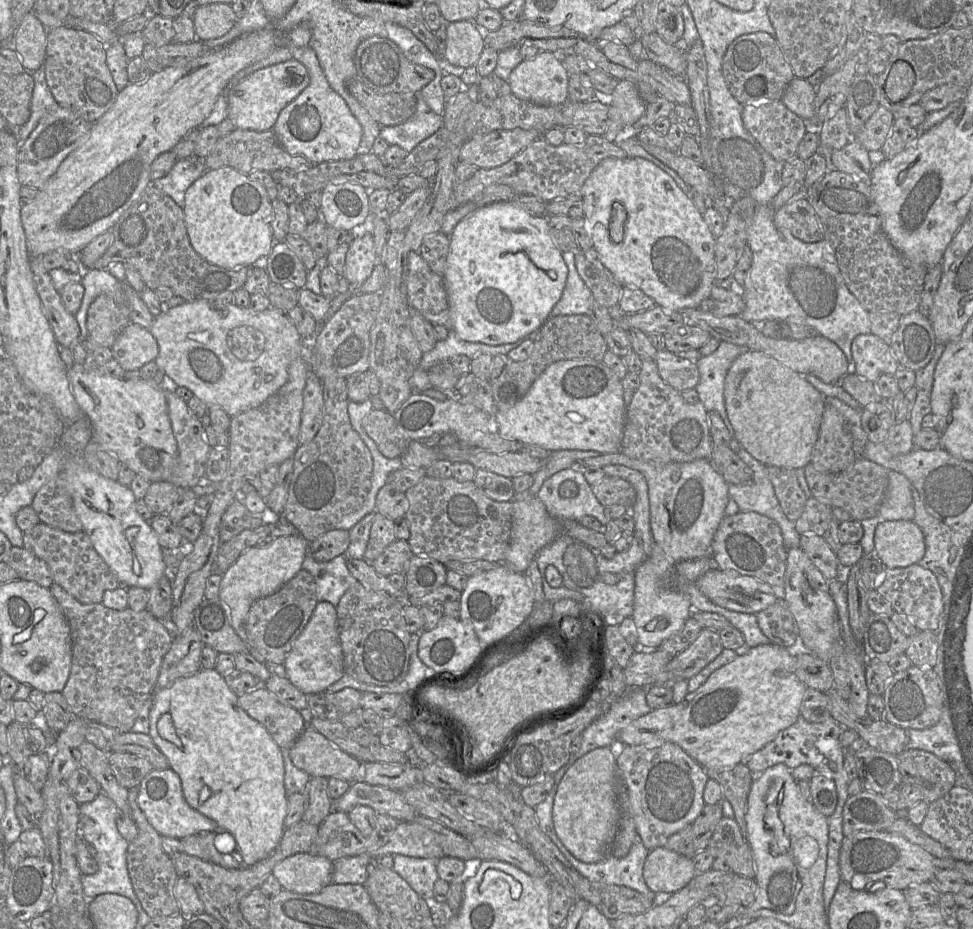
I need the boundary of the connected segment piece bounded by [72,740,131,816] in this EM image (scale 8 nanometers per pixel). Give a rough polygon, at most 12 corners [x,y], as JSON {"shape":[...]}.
{"shape":[[87,740],[73,749],[79,766],[120,812],[131,816],[129,790],[120,785],[109,754]]}

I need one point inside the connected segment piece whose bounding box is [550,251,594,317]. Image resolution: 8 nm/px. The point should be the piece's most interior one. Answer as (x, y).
(577, 298)

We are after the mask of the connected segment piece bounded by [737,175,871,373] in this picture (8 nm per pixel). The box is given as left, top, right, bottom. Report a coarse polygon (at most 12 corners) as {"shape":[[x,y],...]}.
{"shape":[[771,200],[747,230],[737,316],[805,324],[851,351],[871,332],[825,240],[778,229]]}

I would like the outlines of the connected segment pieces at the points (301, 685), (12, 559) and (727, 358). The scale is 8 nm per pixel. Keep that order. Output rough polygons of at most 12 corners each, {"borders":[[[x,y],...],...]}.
{"borders":[[[337,611],[314,612],[283,663],[306,695],[345,674]],[[12,546],[6,563],[18,579],[48,589],[48,565],[24,547]],[[721,341],[696,363],[695,390],[708,412],[735,433],[725,407],[725,378],[748,350]]]}

